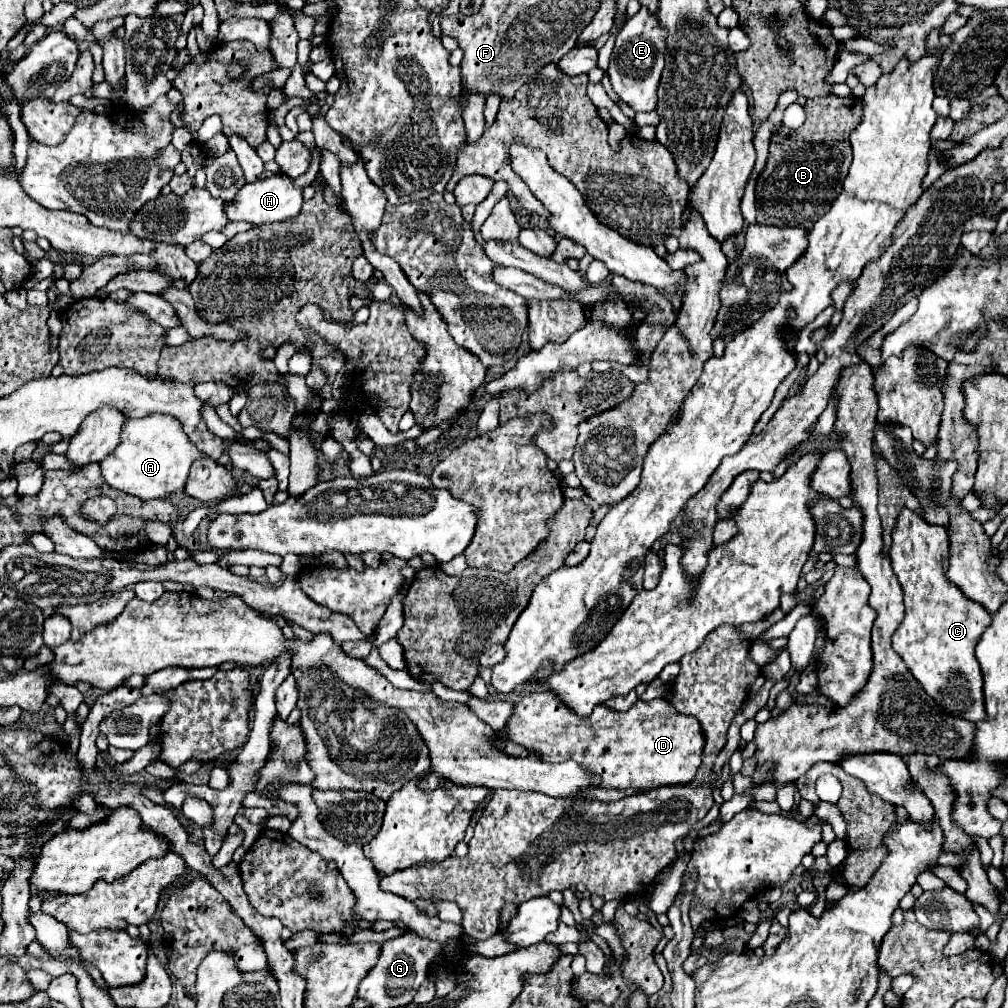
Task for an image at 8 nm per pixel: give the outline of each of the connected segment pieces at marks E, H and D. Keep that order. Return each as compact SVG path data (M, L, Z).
M641 6L641 10L635 16L627 18L625 26L617 34L607 76L619 98L635 112L651 112L657 106L657 88L665 64L663 62L665 38L667 38L665 28L659 24L657 16L651 14L645 6Z
M273 174L273 176L265 178L265 180L245 184L237 192L235 202L231 202L227 206L227 218L233 220L233 222L245 220L245 222L251 222L255 226L261 226L261 224L281 222L285 218L297 216L301 212L301 204L303 204L303 190L295 188L293 180L289 176L285 176L285 174Z
M533 692L521 698L515 706L513 718L509 718L509 730L503 732L509 740L537 750L541 758L547 762L565 762L575 760L579 766L593 770L601 776L601 788L659 788L659 786L671 786L671 784L687 784L695 778L705 748L705 734L695 716L679 714L673 704L667 698L661 700L637 700L631 710L627 712L615 712L607 706L595 706L593 712L585 718L577 718L575 714L569 714L553 698L549 692Z

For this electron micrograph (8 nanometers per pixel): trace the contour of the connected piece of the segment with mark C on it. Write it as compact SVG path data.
M903 510L897 520L897 530L893 530L891 544L891 568L897 576L903 596L905 596L905 620L901 622L897 634L893 634L893 650L901 654L905 664L909 664L911 674L921 682L925 692L949 714L965 718L969 722L987 720L983 704L983 676L979 662L975 658L975 646L983 630L991 624L991 614L977 602L965 598L959 586L947 580L945 572L949 568L949 536L943 526L927 524L917 512Z

